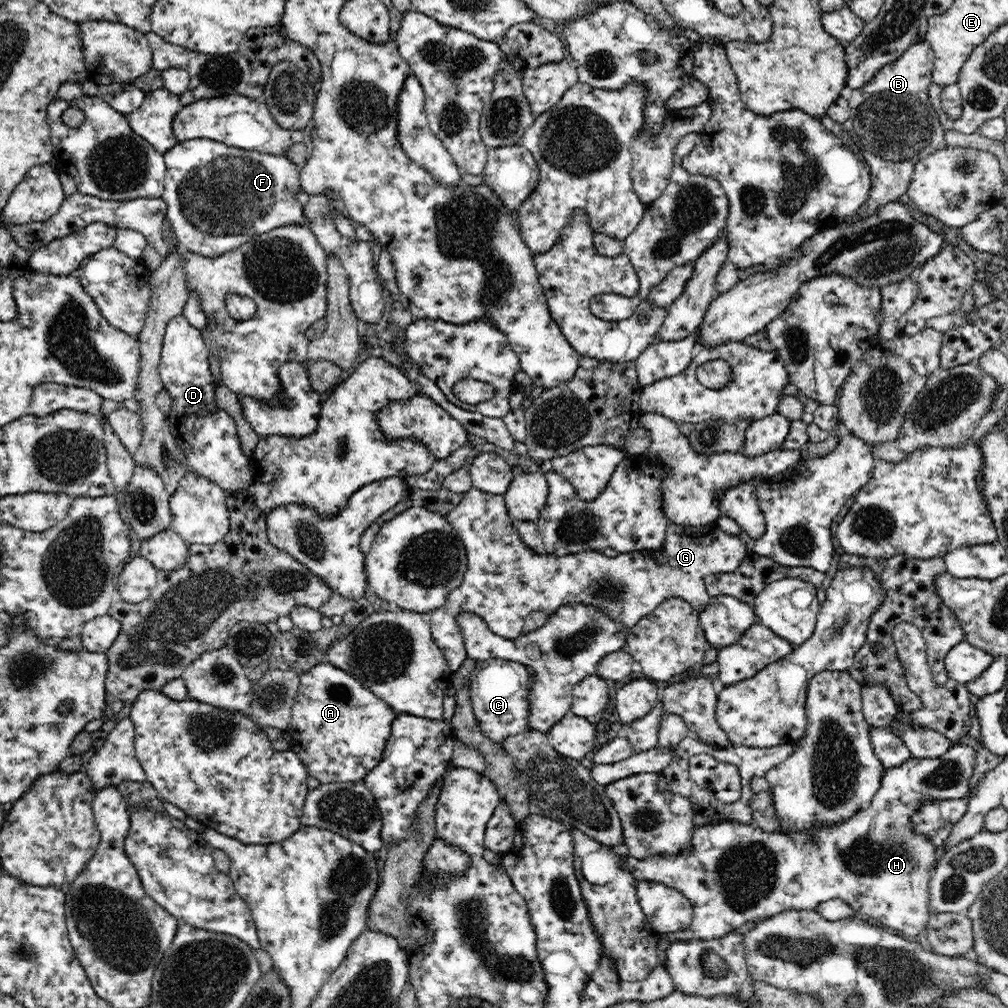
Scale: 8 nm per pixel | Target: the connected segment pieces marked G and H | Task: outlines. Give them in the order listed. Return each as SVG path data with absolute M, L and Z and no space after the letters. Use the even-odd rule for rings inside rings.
M474 487L463 493L458 506L455 506L446 517L465 546L467 569L460 586L449 592L445 605L432 611L430 630L452 674L456 674L462 668L466 658L463 636L455 620L455 615L460 614L462 610L481 615L494 634L510 640L523 634L524 618L534 610L554 615L561 606L571 604L598 607L599 612L606 612L607 616L615 620L623 630L632 629L641 618L648 616L668 598L681 598L701 613L711 597L705 587L705 576L734 572L748 557L745 542L722 530L716 522L708 523L703 528L687 528L671 521L667 524L663 545L659 549L645 553L627 551L613 558L596 551L570 555L536 554L522 542L521 535L513 525L514 520L509 516L504 495L483 493Z
M956 742L941 757L912 757L898 766L887 768L881 789L874 794L870 806L852 818L829 825L812 825L807 829L773 832L733 819L710 822L696 827L688 846L675 853L626 858L628 869L635 880L660 882L682 893L693 906L693 922L689 928L702 940L719 939L729 932L744 930L759 920L792 907L817 910L822 902L836 898L849 904L861 917L874 918L902 937L923 935L935 912L927 900L927 887L934 874L932 864L937 855L932 842L911 832L909 819L926 799L968 798L975 760L976 751L970 745Z

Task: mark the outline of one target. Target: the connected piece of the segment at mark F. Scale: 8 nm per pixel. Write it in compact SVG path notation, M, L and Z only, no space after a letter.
M192 139L172 146L163 156L166 173L161 198L168 206L166 221L176 242L187 251L210 258L234 250L270 230L311 224L304 213L308 193L302 188L301 172L285 155L248 151L210 139Z

